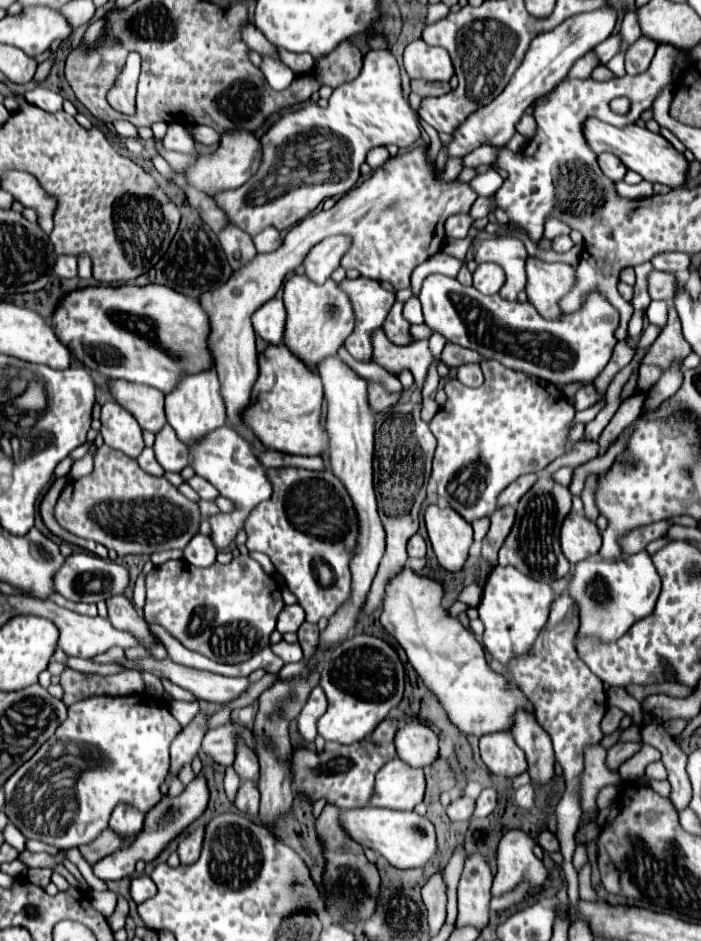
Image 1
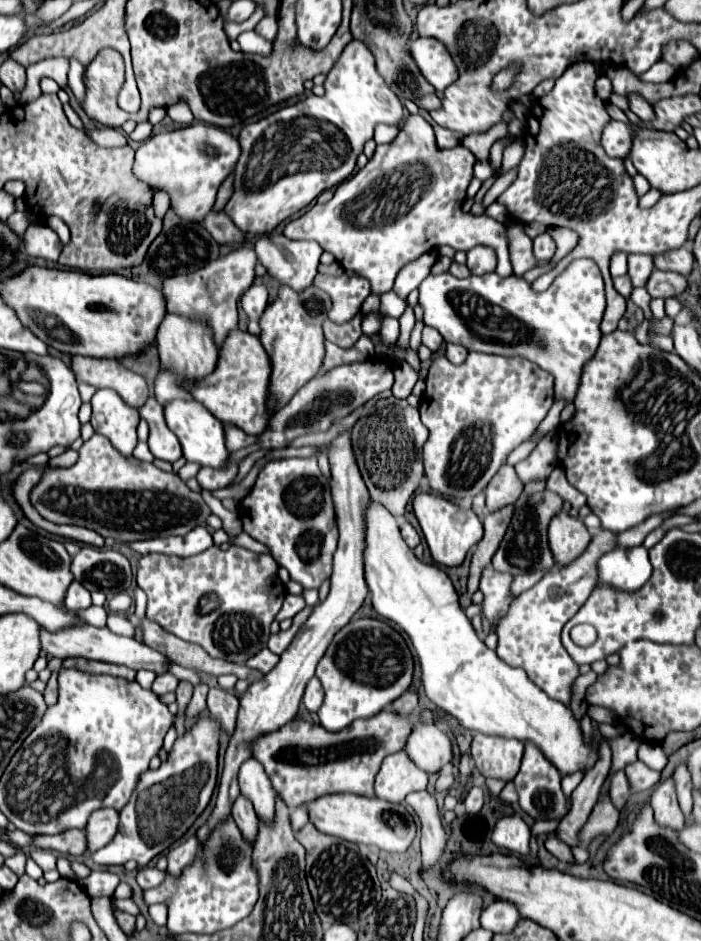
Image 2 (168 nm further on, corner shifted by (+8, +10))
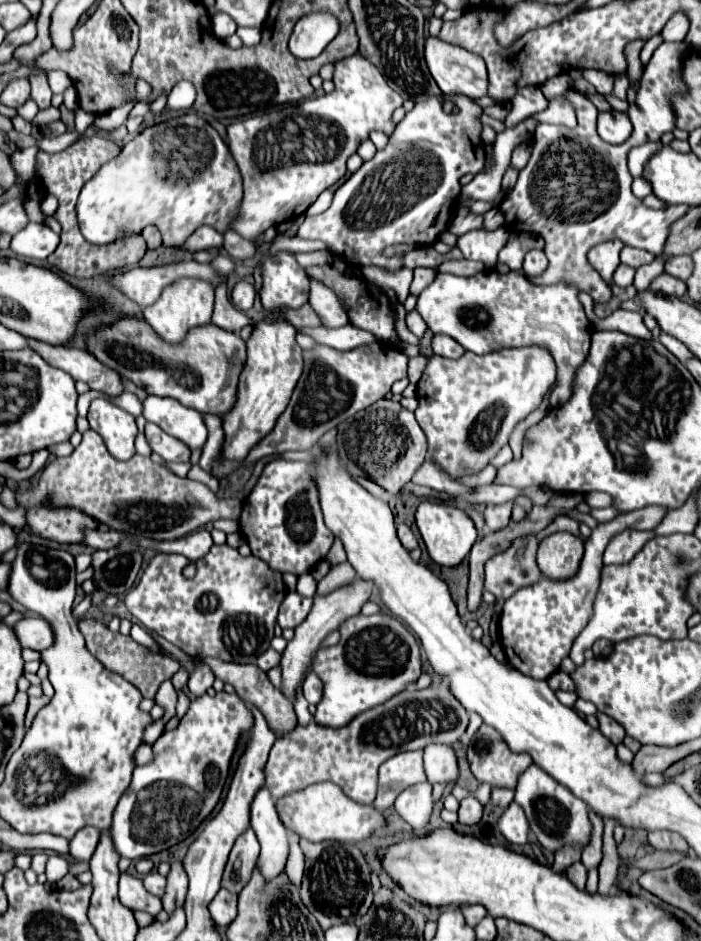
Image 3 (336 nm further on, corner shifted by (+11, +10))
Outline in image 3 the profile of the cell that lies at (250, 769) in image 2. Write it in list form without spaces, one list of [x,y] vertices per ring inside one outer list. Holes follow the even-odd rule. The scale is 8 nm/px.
[[[262,786],[252,800],[250,824],[262,846],[258,866],[264,878],[274,878],[284,870],[288,858],[288,832],[276,814],[276,800],[266,786]]]

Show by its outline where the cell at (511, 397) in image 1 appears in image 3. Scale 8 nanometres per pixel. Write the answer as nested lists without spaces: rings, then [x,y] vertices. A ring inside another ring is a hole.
[[[540,346],[504,348],[484,356],[464,352],[458,360],[430,356],[416,390],[416,398],[420,402],[420,406],[416,408],[416,420],[428,438],[428,458],[436,466],[440,466],[454,482],[458,482],[462,476],[478,474],[490,464],[498,450],[508,444],[514,428],[542,404],[546,392],[552,388],[554,382],[554,360],[548,350]]]

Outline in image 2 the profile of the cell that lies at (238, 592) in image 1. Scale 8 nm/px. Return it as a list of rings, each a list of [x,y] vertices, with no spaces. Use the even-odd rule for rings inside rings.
[[[211,546],[199,556],[179,558],[179,556],[163,556],[149,554],[139,560],[137,584],[147,594],[147,618],[157,622],[169,634],[201,646],[213,658],[223,658],[235,664],[245,664],[257,652],[267,646],[271,636],[271,622],[275,620],[281,604],[287,596],[285,584],[279,578],[279,566],[269,554],[255,554],[239,546],[231,546],[221,550],[219,546]]]

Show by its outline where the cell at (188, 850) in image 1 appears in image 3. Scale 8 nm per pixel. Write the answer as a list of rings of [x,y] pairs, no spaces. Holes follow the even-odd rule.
[[[172,860],[166,880],[168,884],[162,896],[162,908],[170,914],[174,908],[184,904],[186,892],[188,892],[188,876],[184,874],[184,864],[180,860]]]

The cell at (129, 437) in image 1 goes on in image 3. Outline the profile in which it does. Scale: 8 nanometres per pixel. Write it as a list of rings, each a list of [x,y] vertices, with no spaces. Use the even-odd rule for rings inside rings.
[[[94,398],[88,410],[88,422],[90,428],[104,438],[108,452],[116,460],[130,460],[136,454],[134,438],[138,430],[132,414],[106,398]]]

